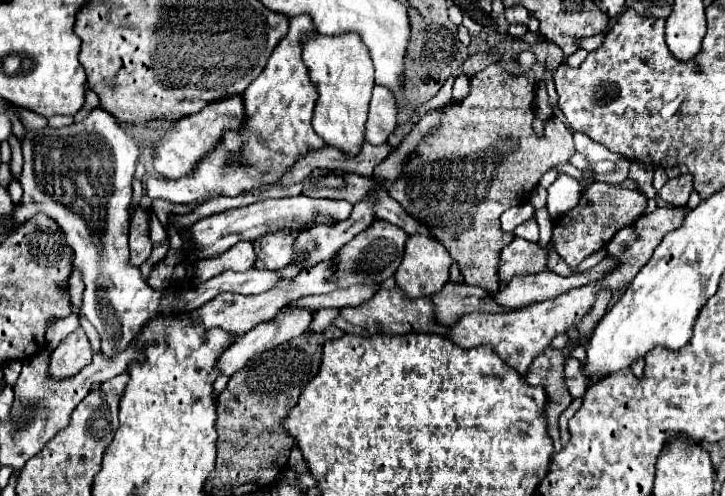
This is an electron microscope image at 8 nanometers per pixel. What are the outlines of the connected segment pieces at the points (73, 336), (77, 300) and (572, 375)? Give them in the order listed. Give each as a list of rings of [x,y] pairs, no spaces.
[[[82,327],[72,331],[62,343],[52,351],[50,375],[52,377],[66,377],[78,373],[82,367],[90,365],[94,349],[84,333]]]
[[[72,269],[72,275],[70,275],[70,295],[72,295],[72,304],[74,307],[80,308],[82,305],[82,293],[84,290],[84,283],[82,277],[78,277],[78,271]]]
[[[568,359],[566,361],[566,385],[570,389],[570,395],[576,399],[576,397],[582,397],[586,393],[586,385],[588,385],[588,379],[584,377],[584,371],[582,371],[582,365],[580,361],[576,359]]]

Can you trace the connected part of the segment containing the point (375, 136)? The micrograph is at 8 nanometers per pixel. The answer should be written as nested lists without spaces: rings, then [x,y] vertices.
[[[374,85],[372,103],[368,109],[368,129],[364,131],[364,139],[372,145],[382,145],[396,129],[396,123],[398,123],[398,113],[390,89]]]

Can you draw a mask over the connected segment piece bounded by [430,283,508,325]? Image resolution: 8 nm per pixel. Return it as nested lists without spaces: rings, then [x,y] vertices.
[[[446,283],[444,289],[434,293],[430,299],[434,303],[434,319],[440,325],[450,325],[450,321],[456,321],[458,317],[478,309],[490,309],[490,313],[508,311],[498,309],[498,305],[488,299],[486,291],[466,283]]]

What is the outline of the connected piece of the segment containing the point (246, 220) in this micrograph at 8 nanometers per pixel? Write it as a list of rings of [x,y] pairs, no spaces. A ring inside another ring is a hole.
[[[298,195],[298,197],[284,197],[284,199],[266,199],[242,209],[230,209],[218,215],[210,215],[202,221],[198,221],[190,233],[192,233],[192,245],[196,247],[198,259],[206,259],[206,257],[216,257],[224,251],[228,251],[232,245],[236,245],[238,241],[252,241],[254,237],[260,237],[262,233],[268,231],[278,231],[282,227],[292,227],[292,225],[302,225],[302,223],[310,223],[310,219],[314,217],[314,211],[326,213],[336,217],[338,221],[346,219],[350,215],[352,207],[336,207],[334,199],[310,199],[306,195]]]

